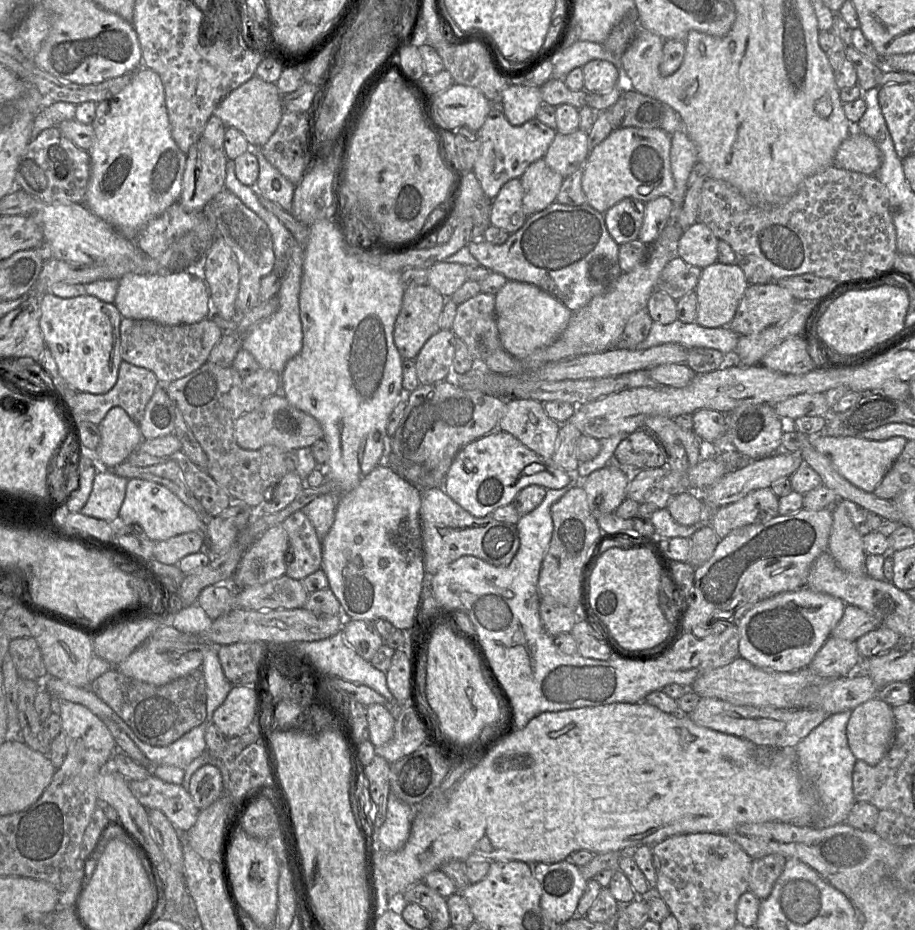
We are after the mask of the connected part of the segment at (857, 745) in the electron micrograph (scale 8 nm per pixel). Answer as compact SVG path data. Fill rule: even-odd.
M878 697L851 711L846 727L848 744L856 759L876 765L887 754L895 737L892 706Z

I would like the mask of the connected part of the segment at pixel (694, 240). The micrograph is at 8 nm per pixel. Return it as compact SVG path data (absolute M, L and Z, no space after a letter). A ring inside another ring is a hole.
M696 221L680 238L677 255L690 265L706 268L718 261L718 241L710 228Z

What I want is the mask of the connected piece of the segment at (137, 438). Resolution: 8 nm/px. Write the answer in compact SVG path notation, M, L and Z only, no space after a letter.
M121 407L111 408L98 427L101 439L95 458L102 468L126 461L144 440L139 424Z

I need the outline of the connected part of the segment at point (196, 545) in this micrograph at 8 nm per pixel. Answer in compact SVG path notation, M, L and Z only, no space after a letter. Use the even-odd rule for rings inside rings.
M192 531L155 543L154 559L166 565L178 565L180 560L204 549L204 537Z

